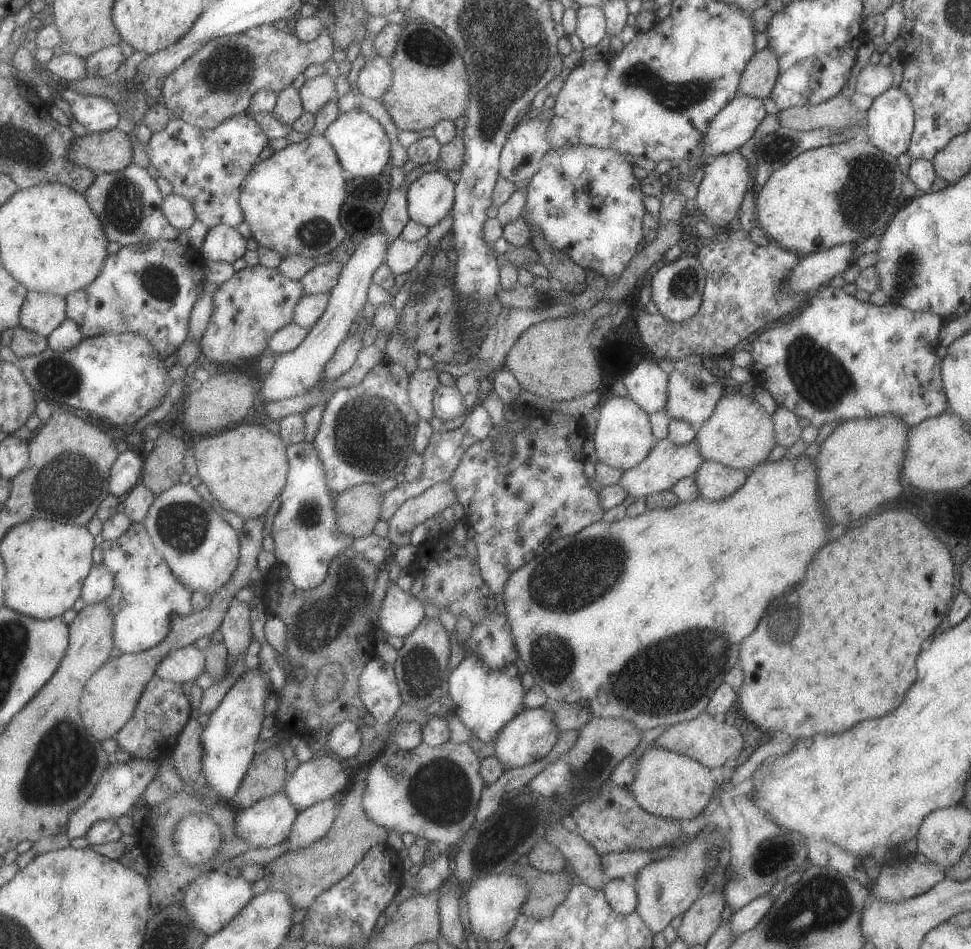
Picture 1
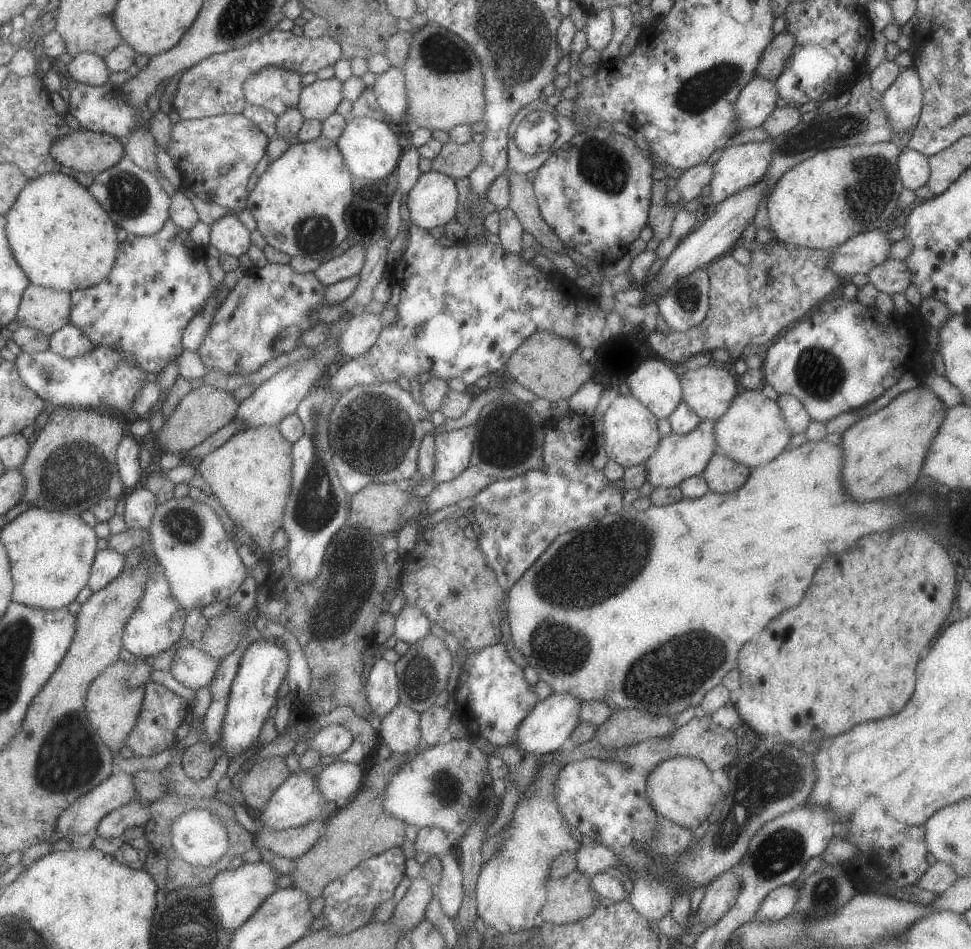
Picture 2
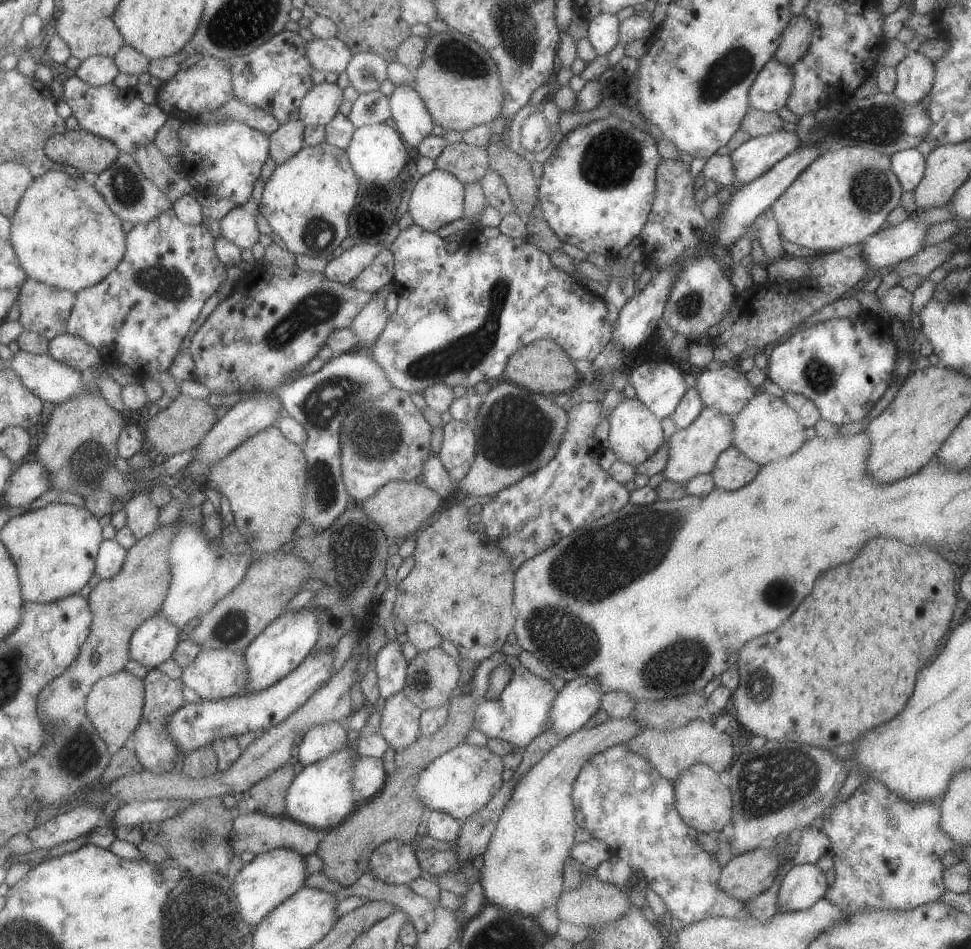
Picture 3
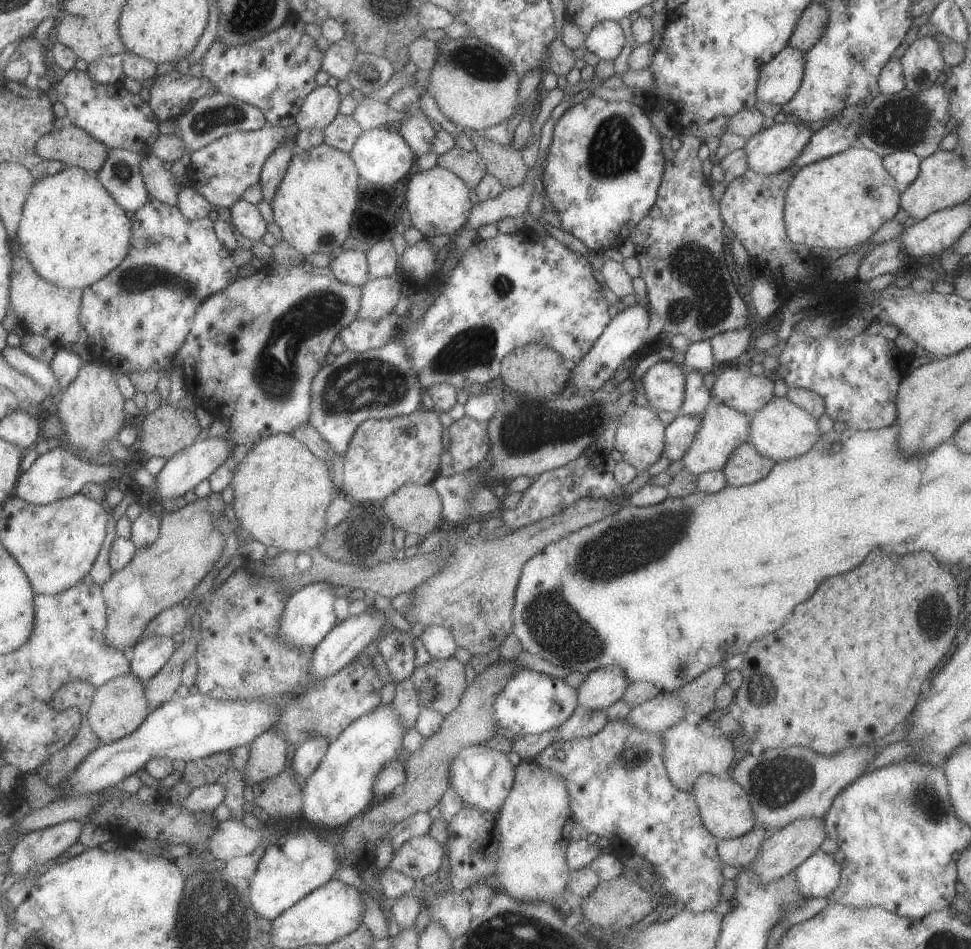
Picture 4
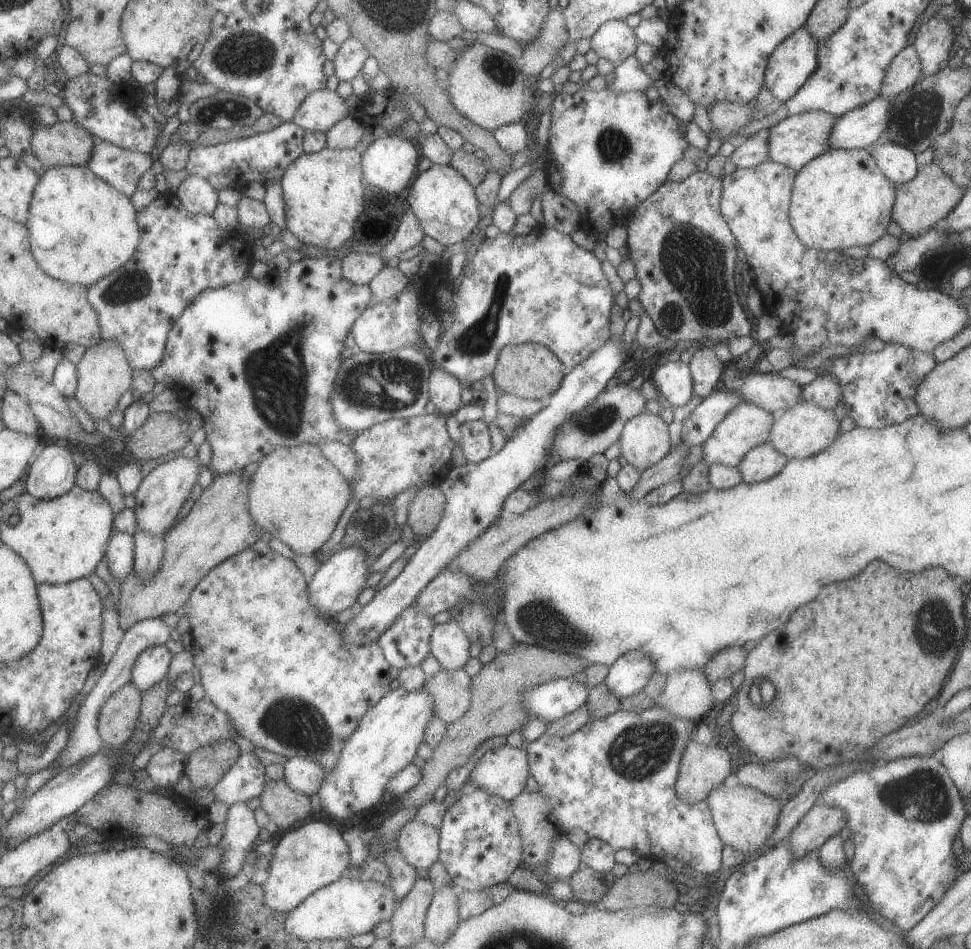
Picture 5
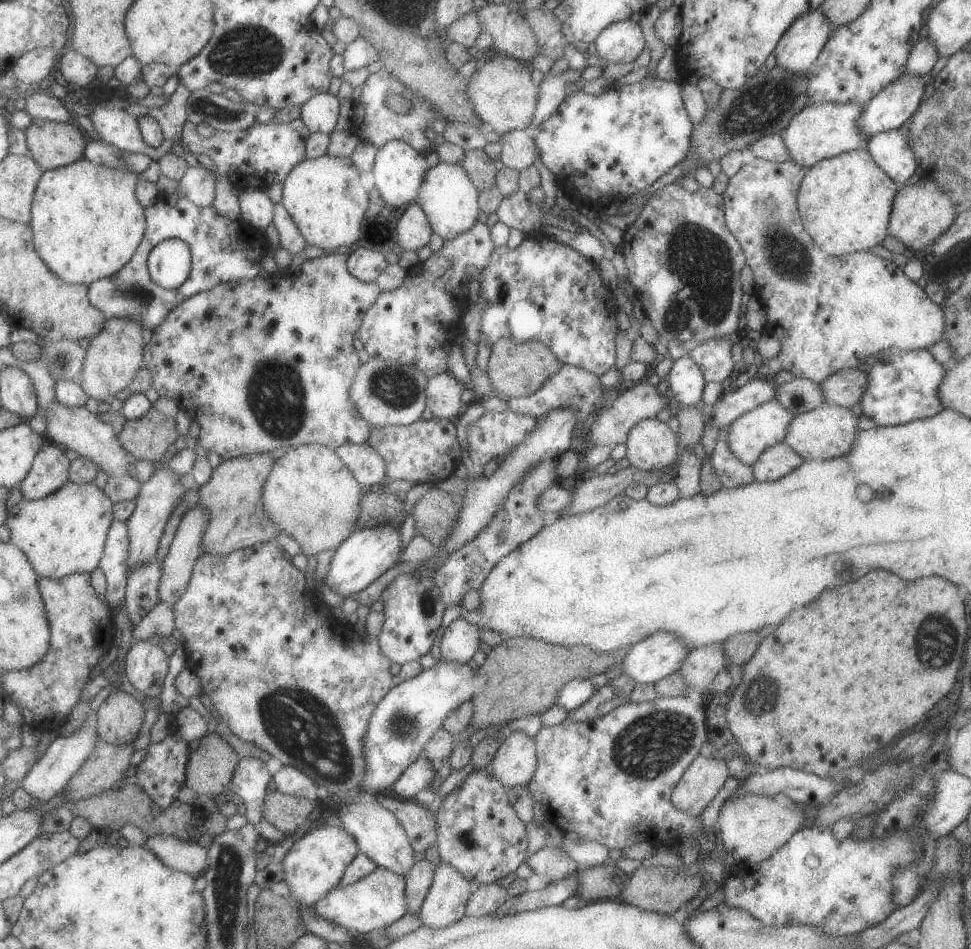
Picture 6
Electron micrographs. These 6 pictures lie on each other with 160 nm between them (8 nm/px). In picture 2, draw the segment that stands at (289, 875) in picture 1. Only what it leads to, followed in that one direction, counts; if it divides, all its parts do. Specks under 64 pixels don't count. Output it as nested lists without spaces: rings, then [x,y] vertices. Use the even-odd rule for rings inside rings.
[[[423,742],[419,747],[406,753],[392,753],[388,759],[379,760],[379,764],[369,772],[362,791],[347,807],[336,810],[328,819],[326,830],[318,838],[316,845],[303,856],[295,860],[291,872],[293,886],[310,894],[312,900],[324,894],[325,887],[334,880],[349,874],[363,861],[369,860],[390,848],[400,847],[407,840],[408,822],[393,816],[385,807],[388,786],[402,767],[410,763],[429,744]]]

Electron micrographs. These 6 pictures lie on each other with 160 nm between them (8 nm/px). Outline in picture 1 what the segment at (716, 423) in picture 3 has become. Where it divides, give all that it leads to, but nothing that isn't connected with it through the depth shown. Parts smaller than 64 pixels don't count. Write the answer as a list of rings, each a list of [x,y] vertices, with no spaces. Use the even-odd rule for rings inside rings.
[[[658,440],[647,457],[637,466],[623,471],[617,484],[623,486],[625,494],[633,498],[645,498],[659,492],[670,490],[675,482],[687,477],[694,477],[697,468],[704,462],[701,454],[697,452],[695,441],[683,446],[675,446],[669,440]]]

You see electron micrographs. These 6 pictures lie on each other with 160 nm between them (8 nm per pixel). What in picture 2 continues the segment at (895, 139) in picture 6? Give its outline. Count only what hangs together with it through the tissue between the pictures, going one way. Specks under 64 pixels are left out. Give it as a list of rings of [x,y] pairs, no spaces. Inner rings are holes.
[[[904,148],[897,157],[897,174],[902,185],[915,190],[926,184],[929,176],[928,160],[924,154]]]

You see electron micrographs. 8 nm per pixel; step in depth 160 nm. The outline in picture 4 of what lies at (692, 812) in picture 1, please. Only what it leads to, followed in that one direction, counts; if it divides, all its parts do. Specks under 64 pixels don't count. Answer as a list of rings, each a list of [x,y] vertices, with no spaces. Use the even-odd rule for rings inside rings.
[[[703,773],[695,779],[691,794],[695,797],[703,826],[717,840],[729,840],[746,835],[757,826],[745,790],[729,775],[720,778],[709,773]]]

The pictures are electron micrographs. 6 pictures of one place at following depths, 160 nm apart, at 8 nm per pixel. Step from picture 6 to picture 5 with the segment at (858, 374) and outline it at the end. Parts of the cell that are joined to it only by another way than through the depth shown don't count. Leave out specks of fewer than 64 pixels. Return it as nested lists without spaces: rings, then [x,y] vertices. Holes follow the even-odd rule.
[[[831,375],[817,376],[808,385],[801,387],[800,397],[803,401],[813,402],[824,409],[831,409],[837,406],[842,397],[840,384]]]

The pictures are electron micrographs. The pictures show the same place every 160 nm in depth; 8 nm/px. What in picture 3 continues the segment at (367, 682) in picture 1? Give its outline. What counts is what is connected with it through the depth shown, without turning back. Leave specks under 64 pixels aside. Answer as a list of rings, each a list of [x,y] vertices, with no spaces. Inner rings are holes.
[[[396,639],[388,641],[374,657],[376,669],[370,679],[372,692],[388,700],[404,690],[410,662],[407,662],[402,643]]]

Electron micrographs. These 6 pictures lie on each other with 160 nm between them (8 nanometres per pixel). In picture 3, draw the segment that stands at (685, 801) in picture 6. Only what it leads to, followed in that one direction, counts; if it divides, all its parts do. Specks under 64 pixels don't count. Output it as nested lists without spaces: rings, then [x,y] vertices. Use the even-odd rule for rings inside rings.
[[[697,718],[676,729],[647,728],[625,744],[632,751],[644,756],[661,777],[673,783],[691,765],[697,763],[703,763],[716,773],[725,771],[733,758],[731,739],[725,731],[717,731],[712,721],[706,722]]]

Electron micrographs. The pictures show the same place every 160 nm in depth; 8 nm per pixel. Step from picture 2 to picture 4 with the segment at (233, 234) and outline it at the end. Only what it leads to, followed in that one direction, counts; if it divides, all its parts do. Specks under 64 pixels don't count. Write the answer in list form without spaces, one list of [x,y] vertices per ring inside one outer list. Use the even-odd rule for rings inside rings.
[[[241,199],[230,210],[231,223],[242,236],[251,241],[259,241],[267,234],[267,220],[256,205]]]

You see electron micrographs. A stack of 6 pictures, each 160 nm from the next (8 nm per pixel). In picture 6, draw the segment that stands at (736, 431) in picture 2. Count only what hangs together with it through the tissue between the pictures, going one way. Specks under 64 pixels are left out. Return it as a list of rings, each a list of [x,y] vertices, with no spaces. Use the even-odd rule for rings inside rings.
[[[821,403],[811,412],[794,415],[789,423],[783,442],[787,443],[803,460],[827,460],[847,454],[857,434],[857,417],[851,408]]]

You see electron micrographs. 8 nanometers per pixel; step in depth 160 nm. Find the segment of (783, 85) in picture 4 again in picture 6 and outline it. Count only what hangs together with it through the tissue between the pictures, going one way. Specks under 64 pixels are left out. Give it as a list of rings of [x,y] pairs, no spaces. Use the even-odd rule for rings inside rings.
[[[819,7],[796,16],[774,46],[776,64],[798,75],[807,74],[832,30]]]

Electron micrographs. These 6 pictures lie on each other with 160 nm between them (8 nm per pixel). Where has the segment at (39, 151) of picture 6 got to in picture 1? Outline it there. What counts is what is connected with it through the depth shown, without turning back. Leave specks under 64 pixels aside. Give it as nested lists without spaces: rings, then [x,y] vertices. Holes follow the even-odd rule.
[[[120,130],[90,133],[77,137],[69,151],[71,162],[101,173],[123,172],[135,160],[135,148],[129,134]]]

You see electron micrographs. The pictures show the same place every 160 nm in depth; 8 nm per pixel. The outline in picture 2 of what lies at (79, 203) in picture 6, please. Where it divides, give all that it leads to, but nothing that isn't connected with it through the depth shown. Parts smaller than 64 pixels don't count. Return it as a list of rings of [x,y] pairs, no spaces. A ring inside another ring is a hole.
[[[51,173],[33,179],[6,217],[15,256],[33,284],[72,293],[101,283],[118,262],[120,226],[72,176]]]

